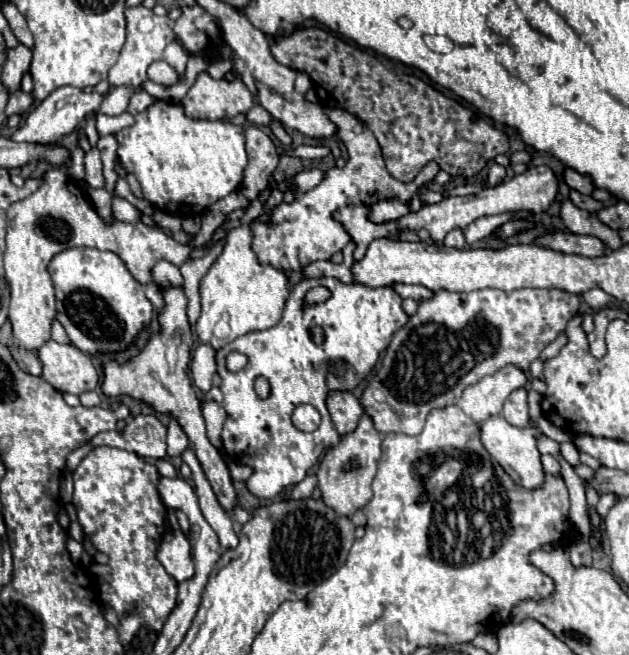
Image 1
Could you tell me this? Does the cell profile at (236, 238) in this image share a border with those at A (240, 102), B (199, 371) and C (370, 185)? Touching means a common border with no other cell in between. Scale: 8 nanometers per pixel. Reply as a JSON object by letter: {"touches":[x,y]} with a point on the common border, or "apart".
{"A":"apart","B":{"touches":[210,344]},"C":{"touches":[255,252]}}

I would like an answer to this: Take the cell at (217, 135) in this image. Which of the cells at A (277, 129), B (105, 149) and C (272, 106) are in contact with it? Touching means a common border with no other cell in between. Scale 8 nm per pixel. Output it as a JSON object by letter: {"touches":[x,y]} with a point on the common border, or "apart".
{"A":"apart","B":{"touches":[116,155]},"C":"apart"}

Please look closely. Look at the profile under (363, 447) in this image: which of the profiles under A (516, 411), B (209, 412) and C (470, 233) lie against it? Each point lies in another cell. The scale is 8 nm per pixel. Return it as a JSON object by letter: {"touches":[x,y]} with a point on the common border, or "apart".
{"A":"apart","B":"apart","C":"apart"}

